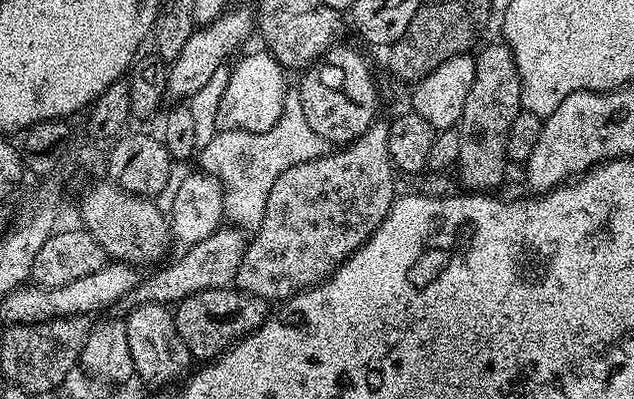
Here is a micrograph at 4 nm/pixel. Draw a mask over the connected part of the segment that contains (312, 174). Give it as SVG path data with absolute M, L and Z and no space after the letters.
M384 121L373 123L370 129L366 129L366 133L359 135L352 143L337 146L335 149L329 150L326 155L320 155L316 159L311 159L286 169L286 173L282 173L282 177L278 177L278 181L274 181L274 186L270 189L270 197L266 197L266 209L262 213L262 221L259 227L255 228L253 235L256 236L251 236L248 239L248 247L244 250L242 263L238 265L235 286L242 291L261 295L266 300L276 301L289 293L295 293L305 287L312 287L318 283L323 283L345 259L351 257L374 234L378 229L378 225L387 217L389 209L392 208L392 202L398 198L395 177L397 178L394 174L392 158L388 156L388 123Z

